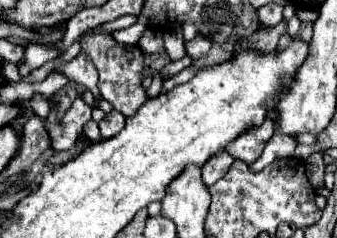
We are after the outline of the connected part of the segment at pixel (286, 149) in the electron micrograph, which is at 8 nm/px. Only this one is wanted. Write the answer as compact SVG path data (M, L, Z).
M274 132L274 136L268 140L268 144L266 144L266 148L264 148L262 158L258 158L254 164L250 164L250 170L252 170L252 172L260 172L264 166L268 166L270 162L274 162L274 160L278 160L278 158L294 156L296 144L298 144L298 142L296 142L292 136Z

